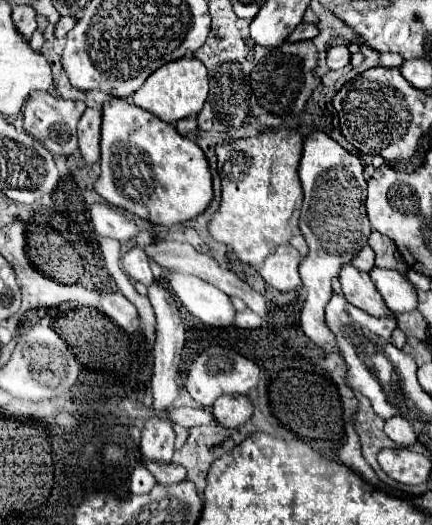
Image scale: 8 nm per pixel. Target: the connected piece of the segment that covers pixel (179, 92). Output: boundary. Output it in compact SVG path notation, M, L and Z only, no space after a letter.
M183 57L179 61L173 61L161 69L157 69L143 87L133 95L133 103L153 115L157 115L161 121L177 123L183 117L193 117L201 111L203 103L207 99L207 69L205 65L195 57Z

